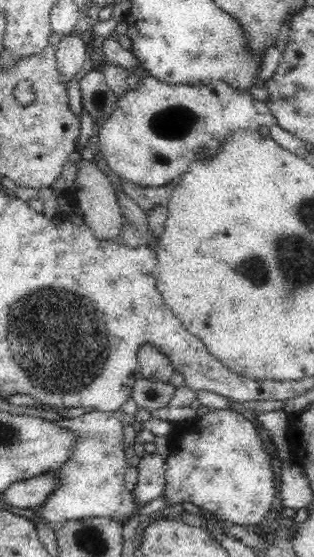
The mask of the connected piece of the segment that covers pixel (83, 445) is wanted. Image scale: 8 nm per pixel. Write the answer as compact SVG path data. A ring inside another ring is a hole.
M89 411L72 419L61 417L50 422L59 430L68 430L74 438L71 452L58 469L43 472L52 474L56 480L56 489L40 505L34 507L32 524L46 524L53 532L61 530L65 522L85 520L87 518L109 518L120 521L123 517L133 518L141 508L136 506L124 483L127 472L125 457L124 426L113 412Z

